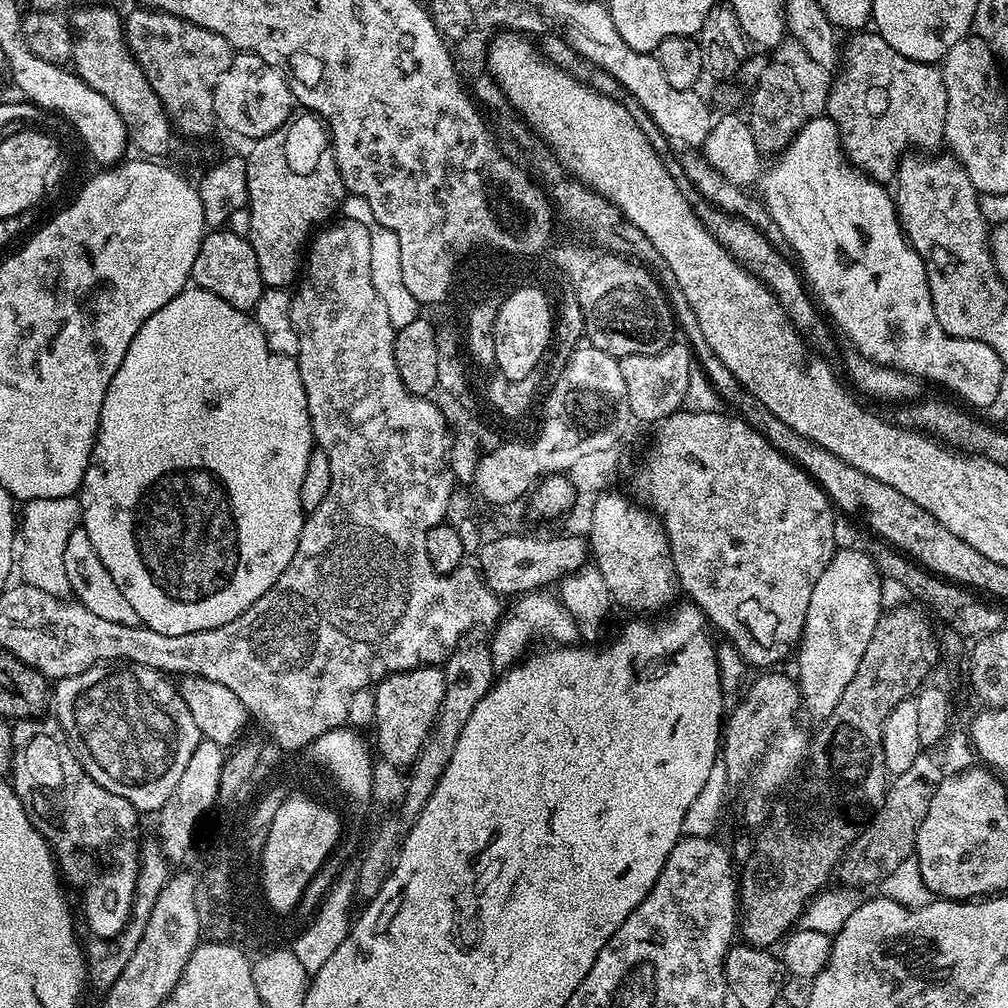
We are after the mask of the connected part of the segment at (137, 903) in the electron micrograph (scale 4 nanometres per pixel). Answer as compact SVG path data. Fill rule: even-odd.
M145 839L140 846L140 873L136 879L134 890L134 902L132 913L126 922L126 926L117 936L111 938L92 938L89 944L83 945L86 957L86 972L90 977L90 984L101 990L107 990L126 970L126 962L134 958L134 950L138 950L138 942L142 942L142 934L146 930L146 922L150 922L150 914L154 910L154 902L158 902L158 894L166 886L170 875L170 862L164 857L164 851L160 848L159 839Z

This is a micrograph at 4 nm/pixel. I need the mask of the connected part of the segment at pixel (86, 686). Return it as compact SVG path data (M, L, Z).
M101 662L90 666L86 670L82 670L82 674L74 674L67 676L61 680L55 681L54 684L54 706L56 702L56 716L60 719L60 724L64 727L63 735L77 749L80 757L80 765L86 770L86 774L90 778L94 778L94 782L98 782L98 786L102 786L106 790L110 790L110 794L118 794L118 798L126 798L141 814L159 813L160 807L170 798L170 794L178 786L178 778L182 778L182 770L184 763L192 757L194 750L201 740L198 726L194 726L194 714L190 714L190 709L186 707L186 702L180 697L180 689L175 683L171 684L171 679L165 678L161 673L156 672L153 668L147 668L141 664L130 664L127 662Z

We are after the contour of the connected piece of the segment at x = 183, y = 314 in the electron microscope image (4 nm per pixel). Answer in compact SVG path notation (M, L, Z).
M189 286L176 295L173 300L166 302L166 306L162 306L162 310L158 310L144 323L140 335L134 338L134 342L130 342L130 352L126 354L126 358L122 358L122 368L118 370L118 374L110 382L110 386L106 390L106 398L102 402L98 439L92 451L92 461L89 462L84 475L82 528L89 535L90 542L94 544L99 558L103 565L108 568L111 578L114 578L114 582L117 583L118 589L126 596L130 605L134 606L134 611L138 614L140 623L145 628L158 630L158 634L190 634L191 632L217 628L226 622L234 622L234 618L238 618L238 614L242 614L251 604L258 602L258 598L262 598L262 594L266 594L266 590L270 590L270 586L274 586L274 582L278 582L282 570L286 570L286 566L290 566L290 558L294 558L294 550L298 550L298 538L302 534L302 526L306 519L306 513L300 501L300 487L302 486L302 478L306 474L306 462L310 458L313 447L312 423L308 413L306 390L302 386L302 378L300 377L300 368L293 357L271 352L262 330L247 311L230 306L230 302L218 298L205 288Z

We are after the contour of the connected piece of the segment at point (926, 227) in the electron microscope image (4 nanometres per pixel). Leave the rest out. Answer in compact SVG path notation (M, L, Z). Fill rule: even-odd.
M914 154L905 155L904 159L898 169L898 185L900 184L900 189L894 192L894 203L898 209L898 215L900 217L901 225L907 235L908 242L911 245L916 245L918 243L931 243L933 247L940 247L942 245L950 249L979 249L982 247L983 243L990 240L990 225L984 220L982 210L979 209L980 197L977 193L976 187L970 182L970 178L966 174L966 170L959 162L957 162L955 156L951 154L945 154L945 156L940 156L944 154Z

